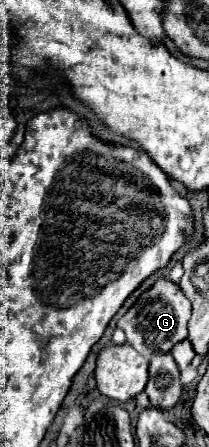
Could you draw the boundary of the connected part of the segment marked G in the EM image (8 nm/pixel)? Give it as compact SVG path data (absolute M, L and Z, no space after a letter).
M160 277L148 291L144 291L136 303L118 319L118 327L126 333L128 343L144 357L150 357L158 351L170 351L180 339L188 335L188 319L190 319L190 301L180 291L176 283L166 277Z

